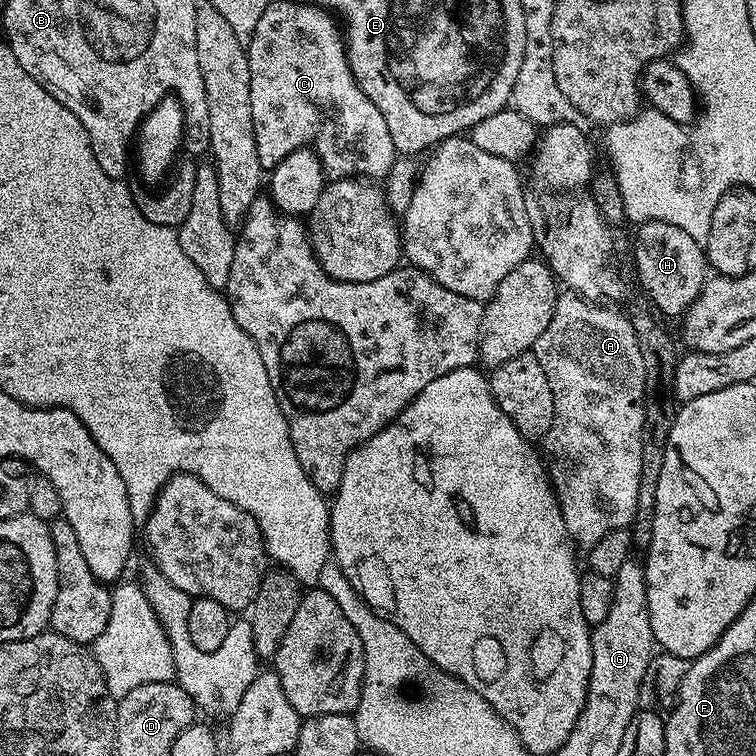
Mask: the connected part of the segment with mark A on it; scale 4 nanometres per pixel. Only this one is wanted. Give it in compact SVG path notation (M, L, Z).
M565 291L557 295L554 318L550 318L550 326L542 330L534 349L554 394L554 422L542 441L542 459L556 492L566 530L577 545L583 546L596 544L600 538L606 538L610 530L628 528L638 506L644 408L650 391L634 328L629 317L616 308L619 307L605 306Z

